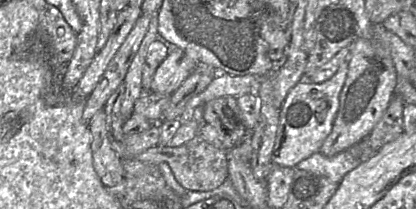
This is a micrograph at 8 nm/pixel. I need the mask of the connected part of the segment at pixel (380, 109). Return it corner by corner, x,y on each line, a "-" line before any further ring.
359,38
349,48
348,71
331,133
319,153
332,157
365,139
396,97
397,72
390,51
372,38

